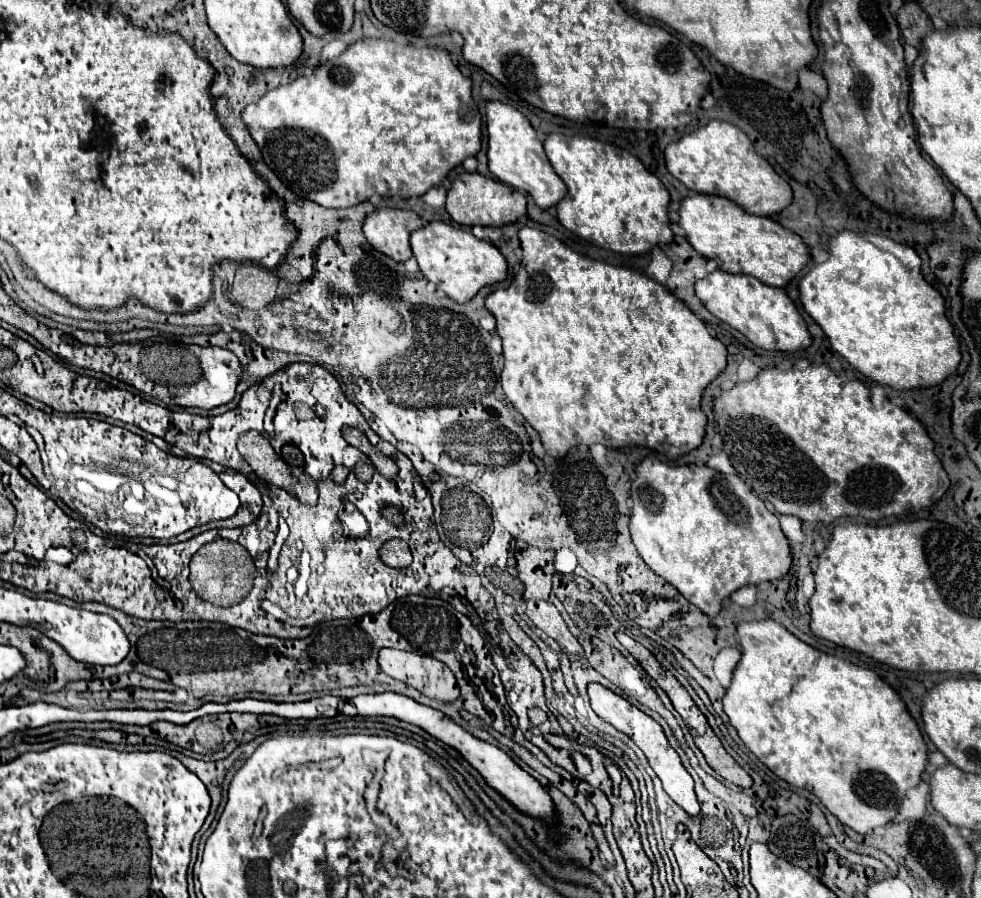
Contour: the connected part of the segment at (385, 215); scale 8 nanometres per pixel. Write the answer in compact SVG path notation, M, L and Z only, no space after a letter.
M380 208L364 220L364 234L370 246L396 262L406 262L412 258L408 238L418 228L422 228L422 220L410 210Z

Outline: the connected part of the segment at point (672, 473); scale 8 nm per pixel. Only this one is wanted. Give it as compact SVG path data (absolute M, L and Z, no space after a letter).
M654 456L646 458L644 462L640 462L636 466L636 480L632 484L632 500L634 500L634 506L632 506L632 520L630 520L630 534L632 534L632 542L638 550L638 554L642 556L642 560L646 562L646 566L658 574L660 578L664 578L668 584L672 584L688 602L692 602L696 608L700 608L704 614L708 614L710 618L714 618L720 608L722 608L722 602L736 590L740 590L742 586L758 586L760 582L776 582L780 578L784 578L790 570L790 564L792 564L792 552L790 552L790 542L788 538L782 534L780 530L780 520L764 506L764 502L752 494L752 490L736 476L736 474L722 474L722 472L716 472L708 466L672 466L672 464L666 464Z

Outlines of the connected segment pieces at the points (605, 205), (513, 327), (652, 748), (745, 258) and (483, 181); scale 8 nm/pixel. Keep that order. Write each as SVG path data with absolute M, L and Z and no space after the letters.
M550 134L544 148L552 168L568 188L566 198L556 206L558 220L566 230L594 246L632 256L648 254L654 246L672 242L674 234L668 220L670 192L628 150L564 134Z
M524 226L518 238L524 252L520 270L508 288L488 294L486 308L498 320L498 336L504 346L502 390L540 434L544 450L562 460L578 446L642 446L676 460L698 448L708 422L700 410L702 394L726 368L724 344L712 338L704 322L666 286L644 274L590 260L536 228Z
M592 682L588 686L588 696L590 696L590 702L592 702L592 710L604 720L604 722L610 722L616 730L624 732L626 736L630 736L634 740L634 744L644 752L644 756L648 758L652 770L658 774L658 778L662 780L662 786L666 790L666 794L678 804L682 806L690 816L696 816L700 812L700 804L696 800L696 794L694 794L694 780L692 776L686 772L686 768L682 766L680 762L680 756L676 754L676 750L668 744L666 736L664 736L664 730L662 726L652 720L648 714L644 714L642 710L638 710L634 704L630 704L628 700L624 700L622 696L618 696L616 692L612 692L610 688L602 686L602 684L596 684Z
M692 192L688 198L684 198L682 206L680 206L680 228L684 228L692 248L696 252L700 252L704 258L716 260L724 272L752 274L760 282L764 282L768 286L776 286L776 288L784 288L788 282L792 282L810 260L810 248L792 230L786 230L774 218L746 214L740 206L736 206L728 198L720 198L720 196Z
M464 172L452 182L446 210L452 220L462 226L506 226L518 222L526 214L526 196L494 178L486 178L478 172Z

